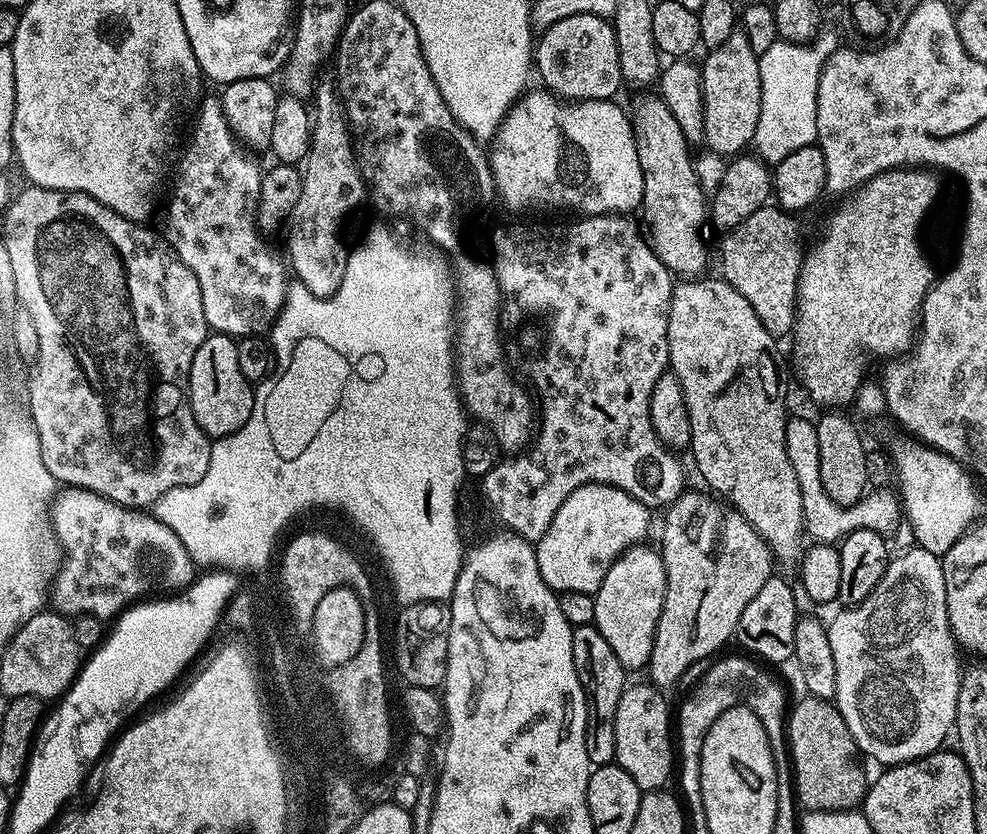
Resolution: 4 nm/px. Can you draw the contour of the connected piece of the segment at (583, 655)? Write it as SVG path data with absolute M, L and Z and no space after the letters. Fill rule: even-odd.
M595 623L578 624L572 629L572 649L574 650L574 670L578 670L580 685L588 703L586 722L586 754L593 766L611 764L616 758L614 746L614 714L618 710L618 698L622 698L626 687L626 669L610 650L610 642L602 638Z

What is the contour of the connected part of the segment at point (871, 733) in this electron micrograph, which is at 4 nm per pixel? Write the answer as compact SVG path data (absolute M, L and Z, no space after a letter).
M912 546L909 552L901 556L893 555L888 561L888 568L882 574L878 586L874 586L872 593L863 600L861 604L853 604L845 607L832 621L827 621L828 636L830 640L831 653L834 654L835 673L837 675L836 695L834 703L836 709L842 714L850 734L854 738L856 747L860 749L865 757L877 760L880 766L891 766L894 764L905 764L911 760L917 760L923 756L929 756L932 752L941 751L944 739L949 739L956 722L956 707L958 706L958 690L960 689L960 656L958 645L948 621L946 610L946 578L940 565L941 557L935 552L926 550L919 546Z

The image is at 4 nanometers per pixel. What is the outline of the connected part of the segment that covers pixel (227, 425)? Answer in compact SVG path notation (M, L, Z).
M210 334L198 346L198 354L194 354L194 362L190 366L188 375L188 401L192 403L192 413L198 422L198 426L209 438L219 438L234 434L250 418L254 406L254 384L242 374L238 367L237 341L233 337L223 334Z

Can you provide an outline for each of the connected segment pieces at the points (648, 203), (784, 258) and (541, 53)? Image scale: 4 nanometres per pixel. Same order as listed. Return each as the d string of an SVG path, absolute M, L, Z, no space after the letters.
M659 95L644 96L630 108L632 133L638 146L638 166L642 166L642 198L647 239L654 254L669 272L680 278L692 278L704 268L708 252L700 241L700 227L706 224L706 192L700 189L696 168L692 165L690 145L678 127L670 106Z
M769 202L727 233L720 244L722 279L754 306L758 322L777 338L783 338L787 332L789 335L796 326L796 291L802 263L800 228L796 220L793 213Z
M594 14L562 18L539 33L534 44L534 68L544 79L543 87L565 101L612 100L622 85L616 31L605 17Z

